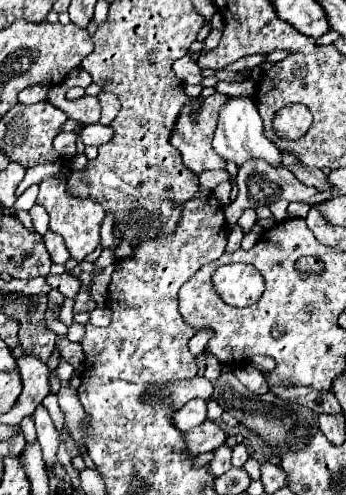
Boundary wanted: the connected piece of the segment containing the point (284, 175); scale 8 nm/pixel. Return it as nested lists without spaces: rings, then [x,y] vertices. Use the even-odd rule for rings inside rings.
[[[247,162],[247,166],[239,168],[239,176],[237,176],[237,186],[239,186],[239,194],[237,198],[225,208],[225,218],[229,226],[235,226],[235,222],[239,220],[239,216],[243,214],[243,210],[247,208],[257,208],[257,204],[273,204],[279,198],[287,200],[287,202],[307,202],[311,196],[315,196],[319,190],[301,184],[295,174],[291,170],[287,170],[285,166],[273,168],[267,166],[267,162]]]

